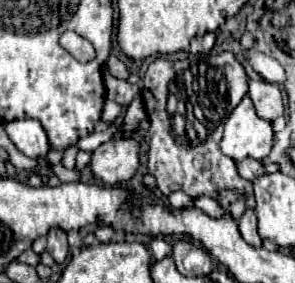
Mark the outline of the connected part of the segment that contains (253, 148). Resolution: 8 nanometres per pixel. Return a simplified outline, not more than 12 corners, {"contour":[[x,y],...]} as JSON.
{"contour":[[249,95],[225,121],[221,151],[241,161],[265,159],[271,123]]}

